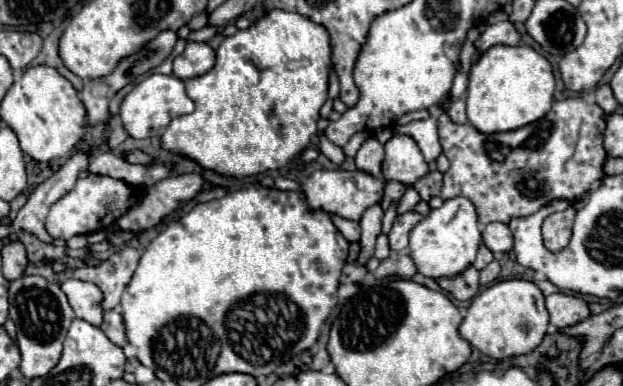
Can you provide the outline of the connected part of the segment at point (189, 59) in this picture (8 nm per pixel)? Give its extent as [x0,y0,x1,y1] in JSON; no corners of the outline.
[173,42,215,80]

